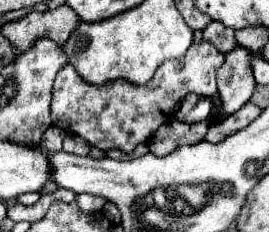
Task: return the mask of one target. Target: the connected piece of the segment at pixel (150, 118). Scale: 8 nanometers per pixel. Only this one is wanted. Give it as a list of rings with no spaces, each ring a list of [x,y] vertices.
[[[192,43],[190,49],[178,57],[164,61],[156,75],[146,85],[130,85],[126,81],[112,81],[108,85],[86,85],[76,75],[72,65],[58,71],[52,95],[52,125],[84,137],[92,147],[100,151],[118,149],[132,153],[136,145],[148,143],[156,129],[164,123],[164,115],[170,117],[176,103],[188,93],[200,97],[216,95],[216,69],[222,65],[224,55],[210,43]]]

